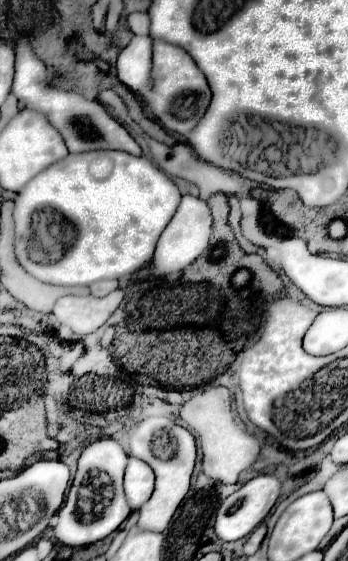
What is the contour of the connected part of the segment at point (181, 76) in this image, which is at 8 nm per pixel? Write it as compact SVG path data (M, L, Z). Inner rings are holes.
M153 40L151 80L143 90L143 98L151 108L151 112L159 118L159 122L167 130L179 132L181 136L185 136L195 128L199 118L205 114L205 108L209 106L209 100L211 100L211 90L207 86L205 76L195 66L193 58L187 52L183 52L183 48L161 42L161 40Z

